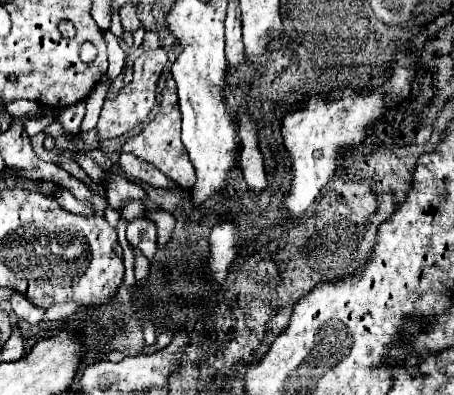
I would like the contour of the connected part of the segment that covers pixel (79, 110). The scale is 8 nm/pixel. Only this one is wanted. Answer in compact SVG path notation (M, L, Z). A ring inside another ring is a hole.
M80 102L76 106L68 106L66 110L60 110L60 114L58 114L58 120L64 124L64 128L70 134L78 134L82 118L84 118L84 102Z

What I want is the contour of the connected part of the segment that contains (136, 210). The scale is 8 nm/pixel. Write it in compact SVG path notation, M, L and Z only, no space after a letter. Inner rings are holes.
M140 200L126 202L120 210L120 216L124 220L136 220L136 218L146 218L146 206Z

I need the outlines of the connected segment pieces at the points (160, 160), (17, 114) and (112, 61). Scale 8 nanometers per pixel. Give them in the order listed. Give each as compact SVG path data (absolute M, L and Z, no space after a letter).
M168 74L166 76L166 86L162 90L162 102L160 102L158 114L138 134L124 138L122 152L130 152L130 154L138 156L140 160L146 160L146 162L154 164L160 172L164 172L168 178L172 178L174 182L178 182L184 190L190 190L194 186L196 174L194 174L194 166L192 166L190 158L186 156L186 150L184 150L182 142L180 142L178 130L180 130L180 110L178 110L176 82L174 82L172 74Z
M16 100L6 106L6 112L12 118L36 118L36 114L44 114L44 108L32 100Z
M106 30L106 44L108 44L108 72L106 72L106 82L114 82L116 80L116 76L122 72L122 66L124 66L124 58L126 58L126 54L124 54L124 50L120 48L120 44L118 44L118 40L116 40L116 36L110 32L110 30Z

